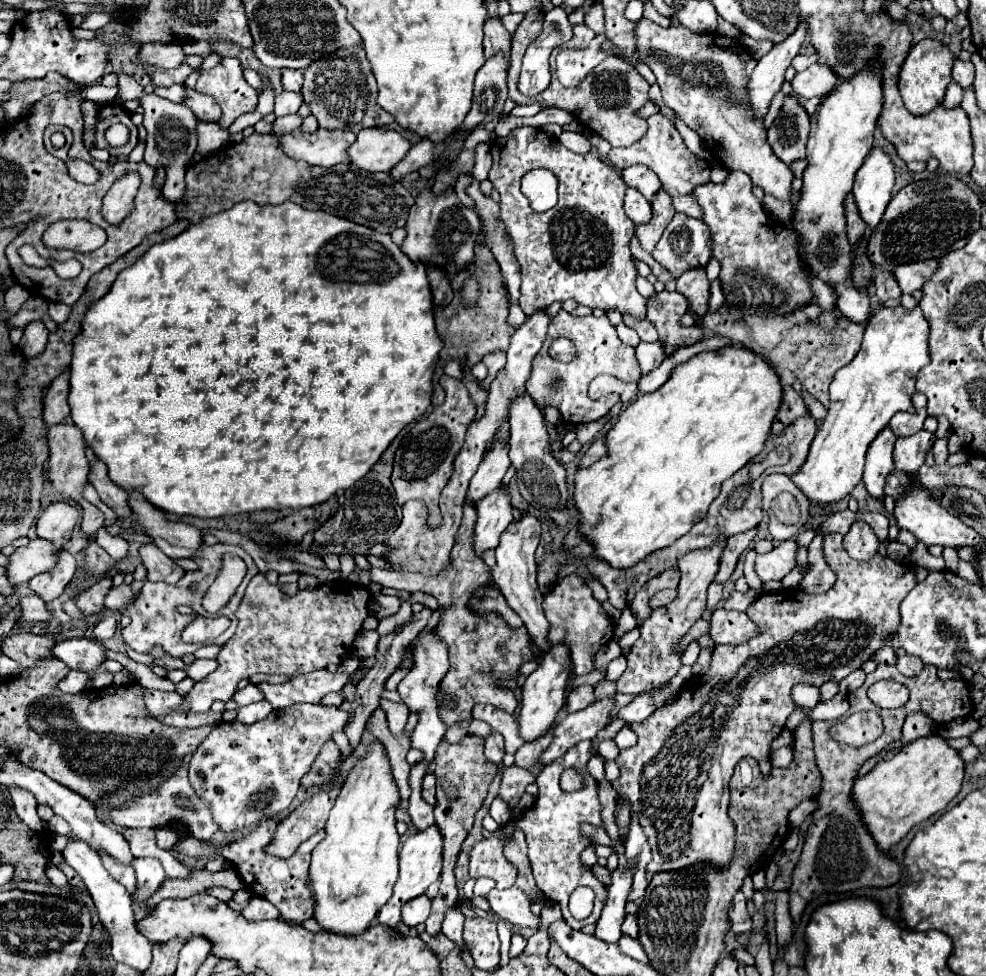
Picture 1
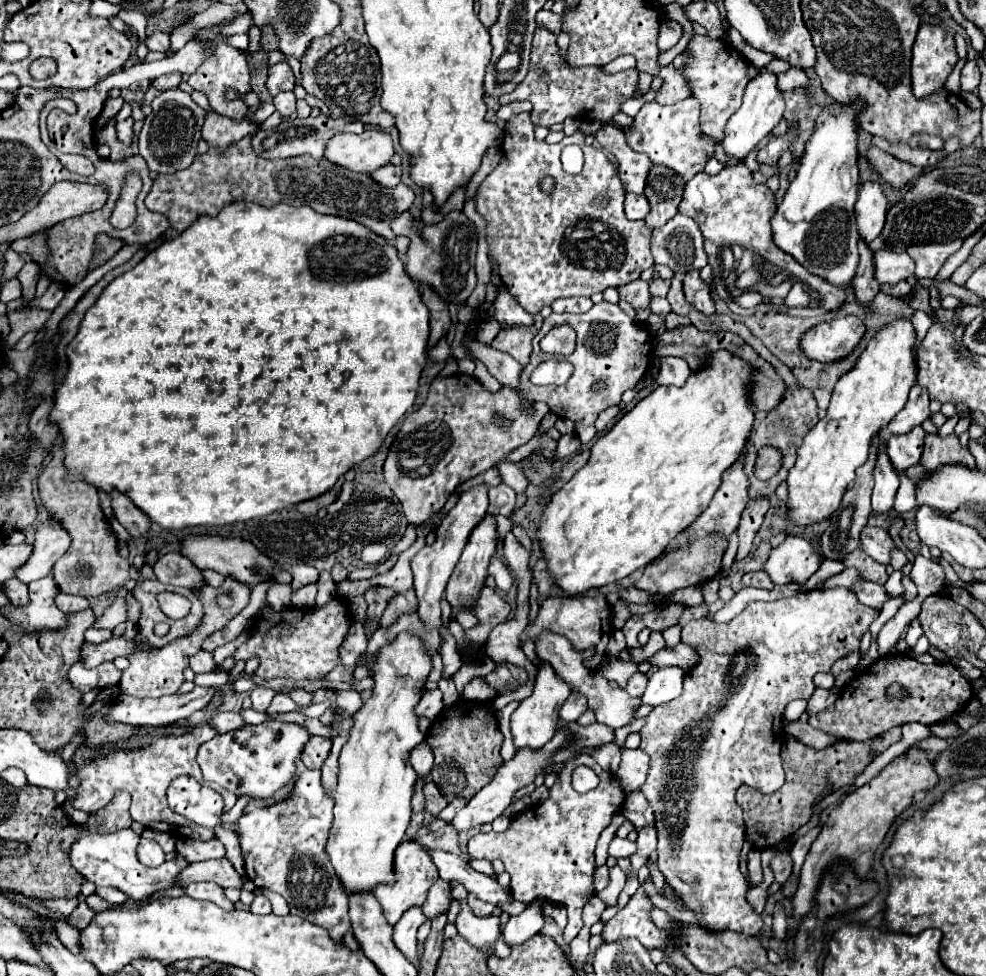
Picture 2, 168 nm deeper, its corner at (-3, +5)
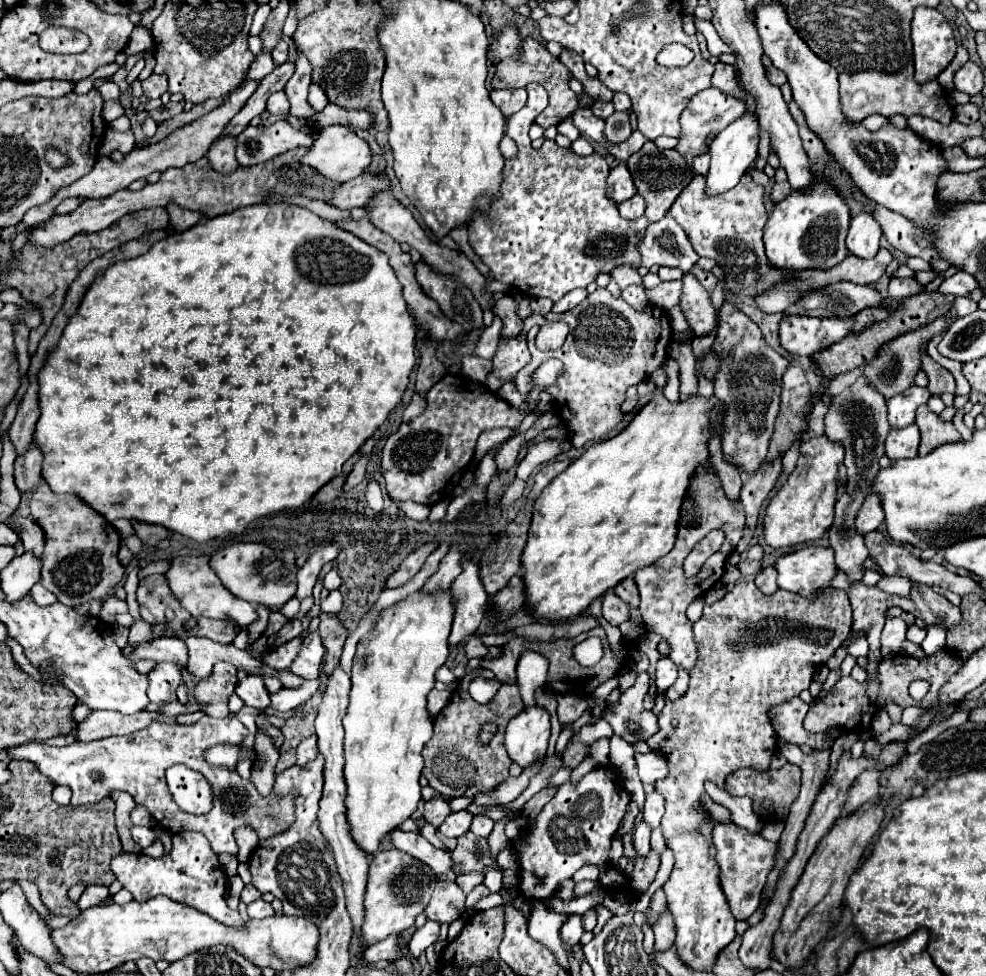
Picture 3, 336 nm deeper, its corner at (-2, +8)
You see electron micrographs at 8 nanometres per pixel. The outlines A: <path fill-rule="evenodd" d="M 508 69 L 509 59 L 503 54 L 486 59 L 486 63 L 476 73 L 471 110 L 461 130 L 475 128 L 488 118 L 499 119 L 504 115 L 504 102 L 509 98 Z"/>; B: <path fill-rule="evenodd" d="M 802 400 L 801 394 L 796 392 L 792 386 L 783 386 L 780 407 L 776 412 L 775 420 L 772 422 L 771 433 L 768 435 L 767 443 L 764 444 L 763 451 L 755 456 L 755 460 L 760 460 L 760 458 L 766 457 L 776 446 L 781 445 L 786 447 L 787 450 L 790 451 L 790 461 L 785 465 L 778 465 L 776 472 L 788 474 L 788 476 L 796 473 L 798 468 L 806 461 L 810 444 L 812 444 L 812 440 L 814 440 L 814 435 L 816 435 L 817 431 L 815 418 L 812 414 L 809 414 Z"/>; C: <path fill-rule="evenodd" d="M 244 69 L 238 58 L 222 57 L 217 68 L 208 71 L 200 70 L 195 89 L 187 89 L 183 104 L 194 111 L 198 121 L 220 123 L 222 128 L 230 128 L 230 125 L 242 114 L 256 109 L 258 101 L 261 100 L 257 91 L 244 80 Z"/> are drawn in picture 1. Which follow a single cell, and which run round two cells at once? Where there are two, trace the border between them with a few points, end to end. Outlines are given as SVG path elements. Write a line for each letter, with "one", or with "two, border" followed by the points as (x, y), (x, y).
A: one
B: two, border (808, 413), (806, 412), (799, 418), (796, 418), (777, 434), (771, 433)
C: two, border (195, 89), (209, 95), (217, 103), (220, 109), (220, 122)

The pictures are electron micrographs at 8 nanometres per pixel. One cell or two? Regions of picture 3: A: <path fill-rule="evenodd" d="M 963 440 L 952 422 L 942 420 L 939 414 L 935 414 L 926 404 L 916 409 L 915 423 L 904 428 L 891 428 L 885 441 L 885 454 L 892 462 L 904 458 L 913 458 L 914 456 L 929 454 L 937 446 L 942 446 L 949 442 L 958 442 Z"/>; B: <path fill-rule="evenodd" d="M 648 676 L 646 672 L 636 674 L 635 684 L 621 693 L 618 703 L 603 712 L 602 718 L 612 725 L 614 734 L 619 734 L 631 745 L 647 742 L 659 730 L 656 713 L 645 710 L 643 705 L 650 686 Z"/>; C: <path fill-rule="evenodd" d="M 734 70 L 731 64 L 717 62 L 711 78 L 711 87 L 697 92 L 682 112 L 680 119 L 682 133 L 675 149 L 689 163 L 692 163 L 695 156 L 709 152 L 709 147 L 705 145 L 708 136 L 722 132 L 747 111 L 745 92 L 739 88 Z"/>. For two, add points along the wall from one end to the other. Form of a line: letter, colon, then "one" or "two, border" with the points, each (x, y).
A: two, border (916, 423), (920, 436), (918, 444), (919, 454)
B: one
C: two, border (711, 87), (714, 86), (722, 91), (730, 92), (744, 101)

